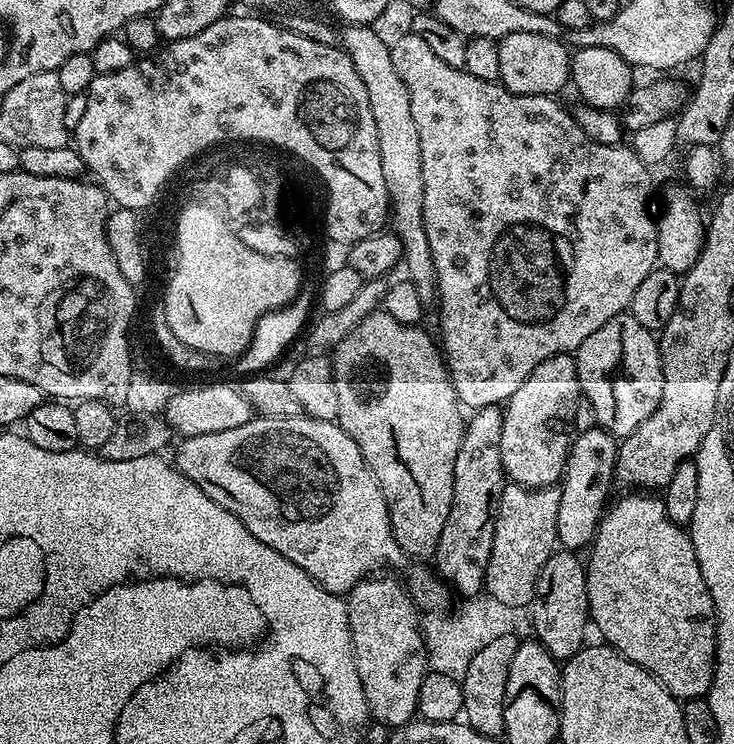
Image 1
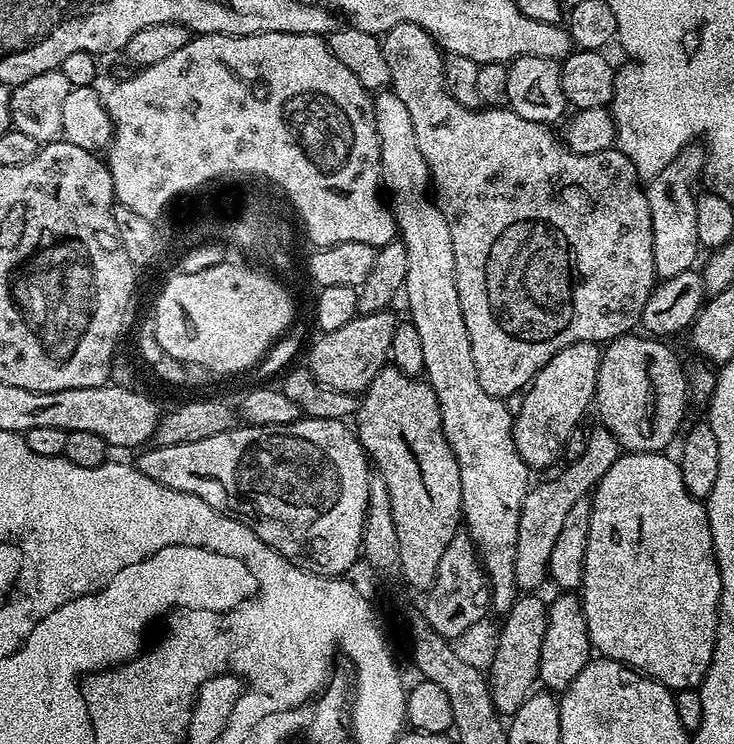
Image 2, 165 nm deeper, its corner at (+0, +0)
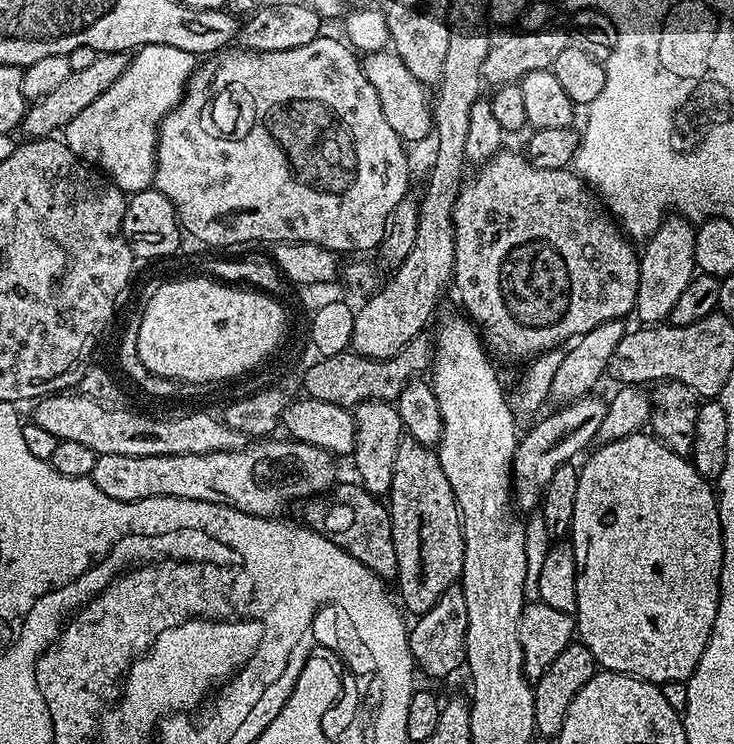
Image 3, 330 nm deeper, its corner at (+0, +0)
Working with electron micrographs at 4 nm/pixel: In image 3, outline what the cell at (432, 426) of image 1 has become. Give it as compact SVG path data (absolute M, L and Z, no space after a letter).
M411 438L401 440L398 446L398 458L394 458L394 482L392 483L390 493L390 511L392 513L392 533L394 534L394 554L398 554L398 570L396 571L396 579L394 581L395 587L400 587L398 600L409 613L412 611L413 614L419 614L430 610L430 606L434 606L434 602L438 602L438 598L442 598L444 591L459 581L462 574L462 562L464 561L464 527L460 524L460 507L456 505L452 487L449 480L446 479L446 470L442 470L440 457L429 445L419 444L417 440Z

